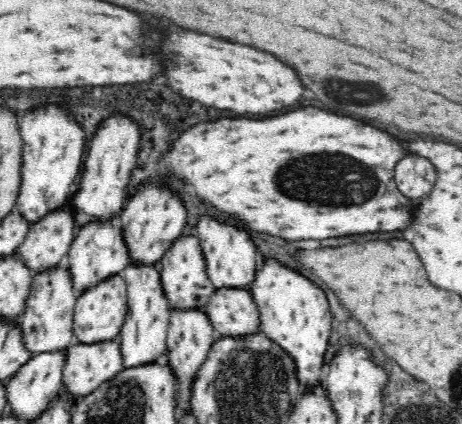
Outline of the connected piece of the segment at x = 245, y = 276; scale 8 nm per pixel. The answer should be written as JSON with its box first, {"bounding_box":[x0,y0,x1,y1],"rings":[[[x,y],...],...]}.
{"bounding_box":[197,216,258,290],"rings":[[[203,216],[197,223],[197,238],[199,248],[203,253],[204,263],[208,279],[215,290],[239,289],[249,290],[250,286],[257,280],[258,271],[255,269],[257,262],[257,248],[249,240],[249,236],[233,226],[219,224],[207,216]]]}

